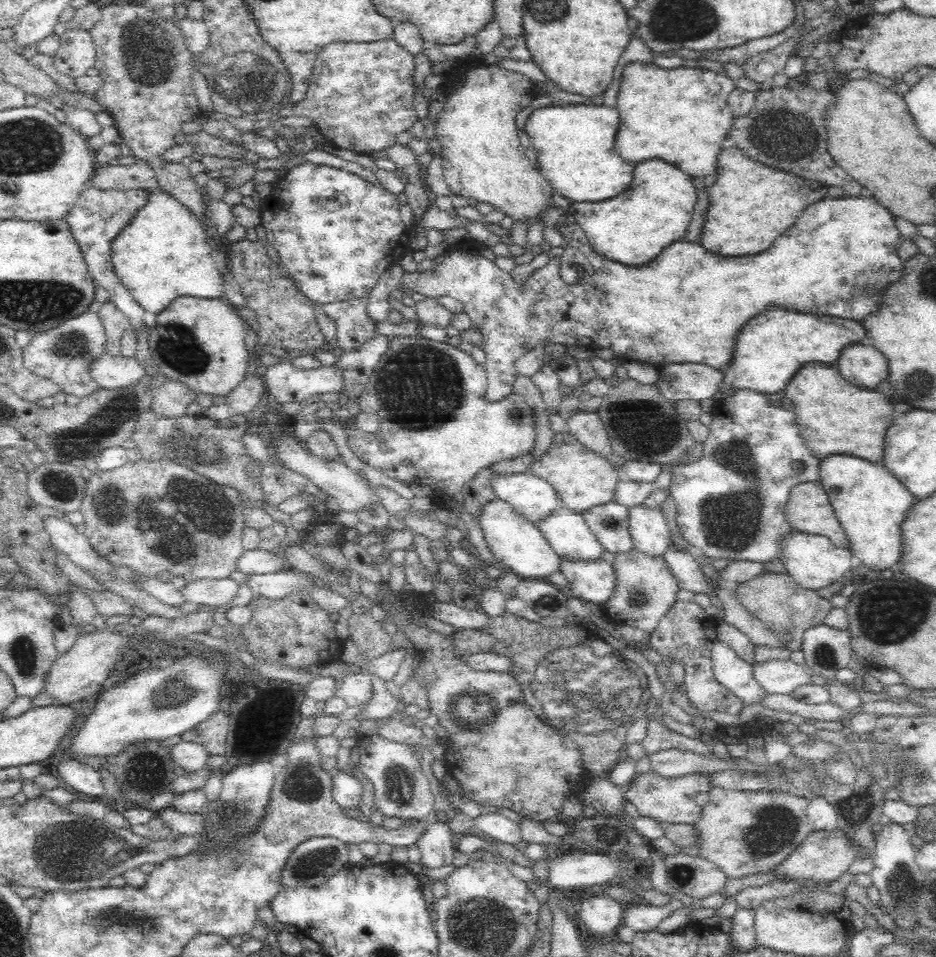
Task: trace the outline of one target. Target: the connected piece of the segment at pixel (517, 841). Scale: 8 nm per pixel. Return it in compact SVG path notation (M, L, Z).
M482 812L474 820L474 828L487 835L489 840L519 846L524 843L519 824L495 812Z

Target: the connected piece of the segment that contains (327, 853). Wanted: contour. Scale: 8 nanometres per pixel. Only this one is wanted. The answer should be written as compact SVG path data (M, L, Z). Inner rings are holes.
M316 836L299 844L288 858L282 872L282 887L320 884L349 864L345 842Z

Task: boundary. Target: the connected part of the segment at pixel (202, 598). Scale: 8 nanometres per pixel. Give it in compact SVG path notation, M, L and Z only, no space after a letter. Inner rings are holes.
M224 578L220 580L196 580L184 586L182 595L186 597L186 602L196 603L211 608L226 608L228 602L232 602L238 594L239 583L233 579Z

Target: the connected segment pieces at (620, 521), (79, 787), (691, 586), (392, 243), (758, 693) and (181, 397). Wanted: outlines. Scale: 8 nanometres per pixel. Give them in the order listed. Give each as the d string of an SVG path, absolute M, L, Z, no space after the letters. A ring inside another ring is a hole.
M616 501L583 512L583 520L600 544L612 554L624 554L635 548L628 522L629 507Z
M62 761L57 767L59 778L66 782L68 788L80 796L92 796L104 798L106 791L100 773L92 767L80 761Z
M673 541L671 547L664 553L663 559L680 589L688 590L692 594L713 595L713 590L708 586L700 567L693 561L692 555L680 547L680 544Z
M310 161L302 162L302 164L290 168L284 176L280 176L280 178L277 178L272 183L271 194L272 202L264 202L264 206L262 206L260 230L263 236L266 237L264 239L274 246L274 250L278 254L278 260L280 260L281 270L287 278L290 278L295 289L312 304L334 304L344 300L368 297L368 294L374 290L375 286L379 283L380 276L387 271L390 264L400 260L410 251L410 230L406 228L406 224L402 221L401 205L398 202L397 196L386 191L382 185L372 184L372 182L368 182L368 180L364 180L364 178L352 172L324 164L314 164Z
M716 637L711 650L713 673L728 691L732 692L743 704L756 704L766 694L755 680L753 666L742 660L728 643Z
M160 374L152 376L147 385L153 394L151 411L175 422L186 415L188 404L196 400L196 392Z

